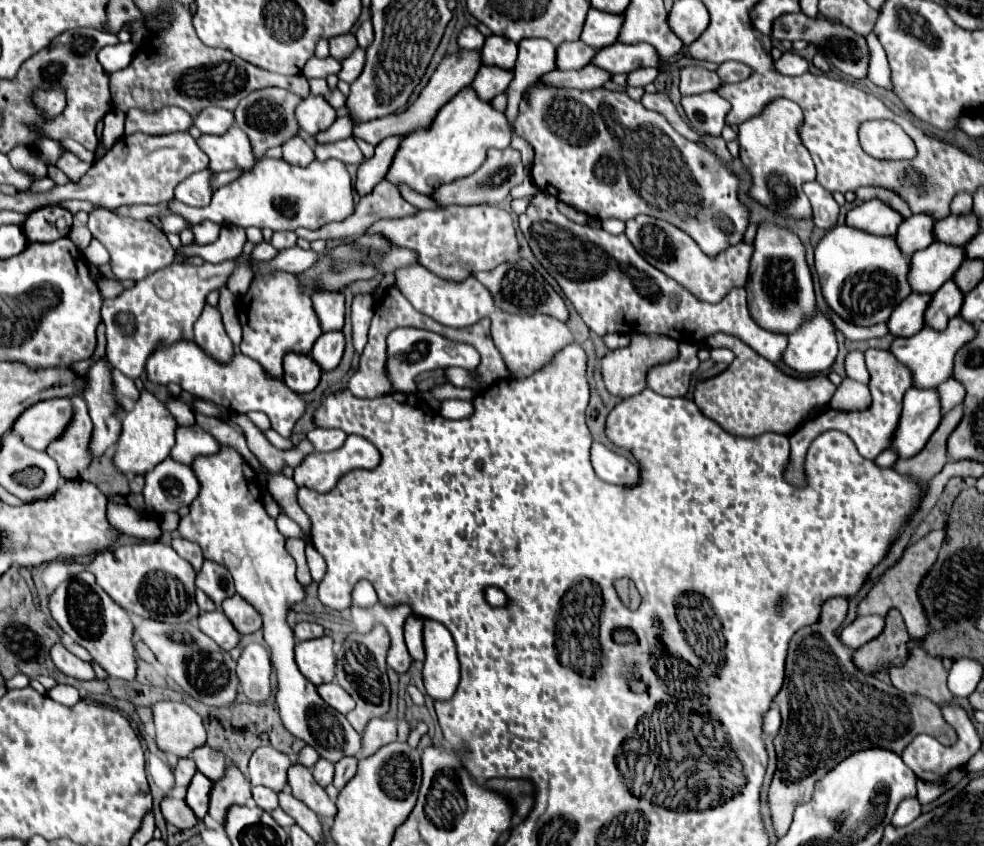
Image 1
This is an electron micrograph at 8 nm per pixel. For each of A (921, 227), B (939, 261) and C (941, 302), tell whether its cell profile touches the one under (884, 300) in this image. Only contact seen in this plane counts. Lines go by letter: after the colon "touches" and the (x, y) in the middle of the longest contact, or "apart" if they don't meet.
A: touches (900, 248)
B: touches (907, 276)
C: apart

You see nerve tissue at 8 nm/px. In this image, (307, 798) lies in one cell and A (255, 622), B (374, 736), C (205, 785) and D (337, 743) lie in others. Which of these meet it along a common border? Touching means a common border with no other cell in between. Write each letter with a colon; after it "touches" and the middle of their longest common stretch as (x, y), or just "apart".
A: apart
B: apart
C: apart
D: apart

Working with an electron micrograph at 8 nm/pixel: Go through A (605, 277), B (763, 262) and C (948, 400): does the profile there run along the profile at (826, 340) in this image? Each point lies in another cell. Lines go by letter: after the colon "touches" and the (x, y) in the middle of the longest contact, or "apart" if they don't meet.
A: touches (785, 349)
B: touches (802, 321)
C: apart

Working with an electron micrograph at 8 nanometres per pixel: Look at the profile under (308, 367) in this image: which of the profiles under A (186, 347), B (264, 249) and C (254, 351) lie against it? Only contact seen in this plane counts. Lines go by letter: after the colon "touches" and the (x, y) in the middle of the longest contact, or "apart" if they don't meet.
A: touches (289, 387)
B: apart
C: touches (288, 353)

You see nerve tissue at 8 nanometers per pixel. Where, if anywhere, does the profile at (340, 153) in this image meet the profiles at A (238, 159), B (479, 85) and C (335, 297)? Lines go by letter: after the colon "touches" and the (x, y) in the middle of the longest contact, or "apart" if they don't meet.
A: apart
B: apart
C: apart

